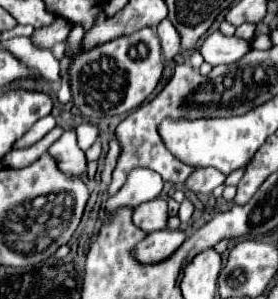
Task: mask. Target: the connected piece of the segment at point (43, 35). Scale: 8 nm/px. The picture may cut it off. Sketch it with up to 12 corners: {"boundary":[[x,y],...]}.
{"boundary":[[55,22],[33,32],[37,46],[51,48],[69,34],[69,24]]}

